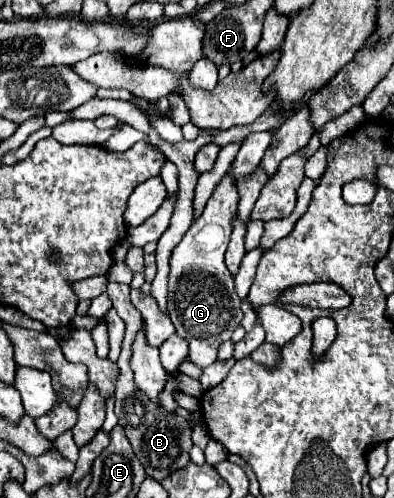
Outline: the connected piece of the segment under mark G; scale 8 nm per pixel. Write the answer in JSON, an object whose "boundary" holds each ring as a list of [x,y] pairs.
{"boundary":[[[226,177],[216,185],[212,197],[206,203],[206,209],[192,223],[170,257],[168,315],[176,327],[176,333],[190,345],[190,361],[200,367],[208,367],[216,361],[220,343],[228,341],[232,331],[242,321],[240,297],[234,291],[234,279],[224,263],[224,253],[232,233],[232,221],[236,217],[236,203],[236,185]]]}

